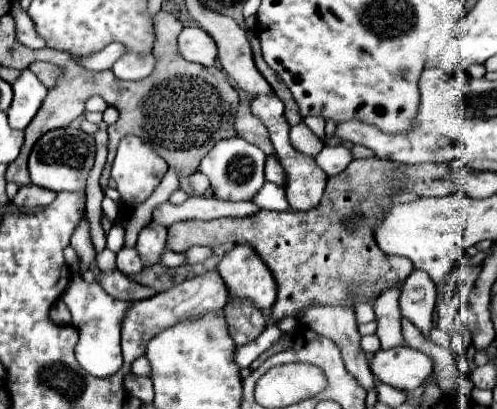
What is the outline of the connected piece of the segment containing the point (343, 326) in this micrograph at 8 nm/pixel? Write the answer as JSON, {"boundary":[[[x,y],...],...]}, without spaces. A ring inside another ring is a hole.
{"boundary":[[[329,305],[309,307],[303,311],[299,323],[318,335],[332,338],[341,348],[347,371],[357,377],[365,389],[375,387],[375,377],[367,365],[365,352],[361,349],[361,333],[357,331],[353,309]]]}

